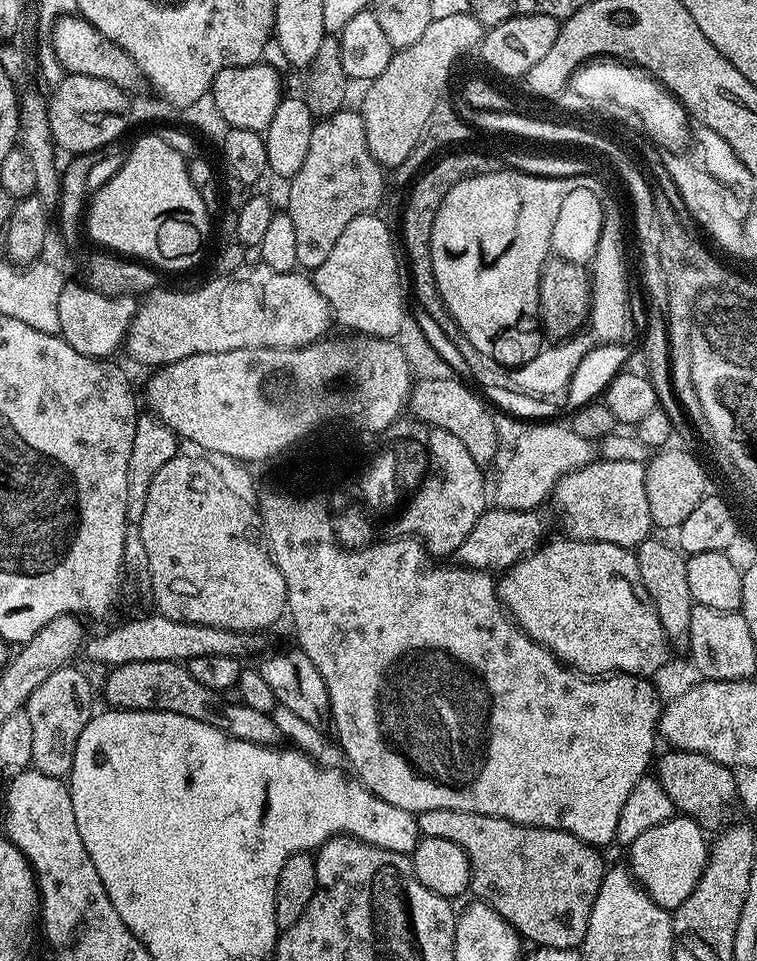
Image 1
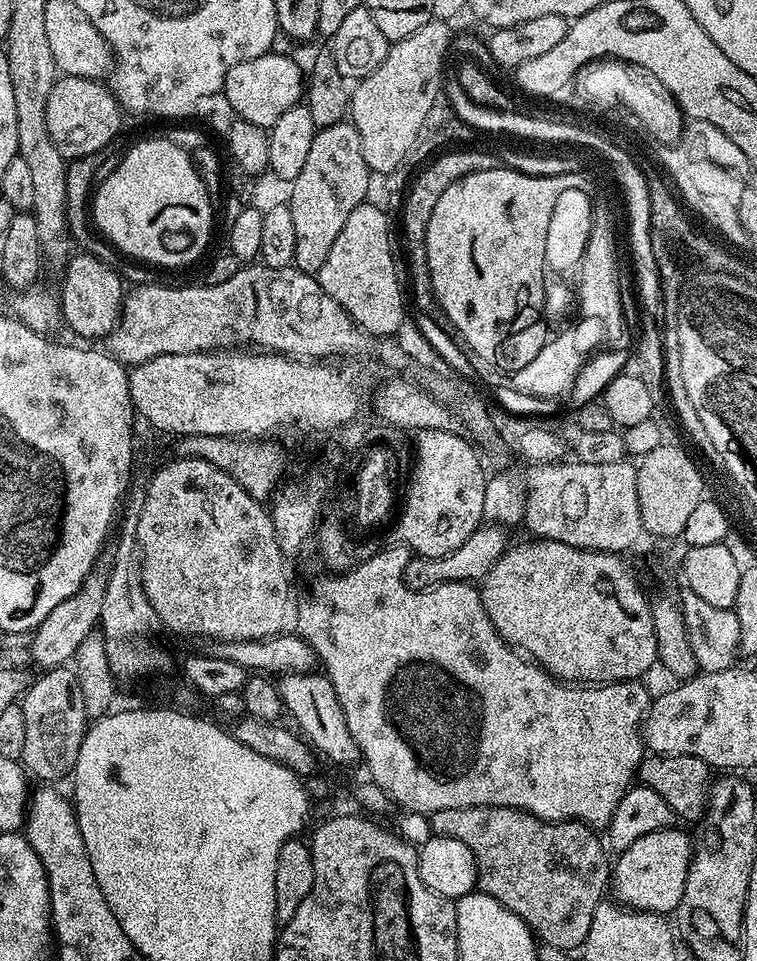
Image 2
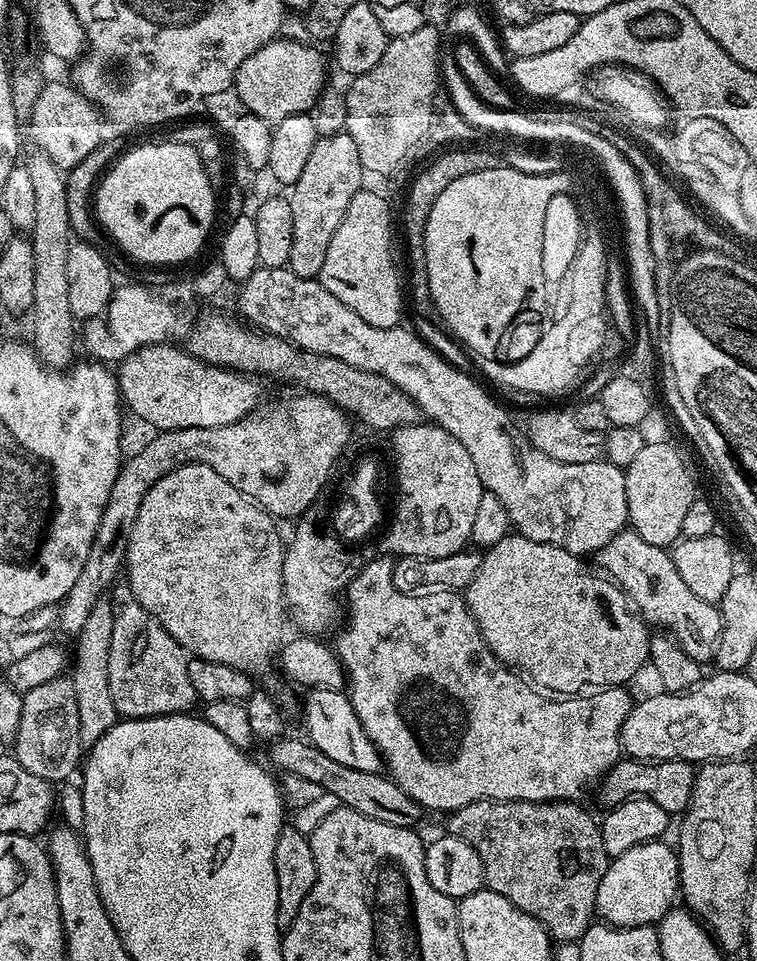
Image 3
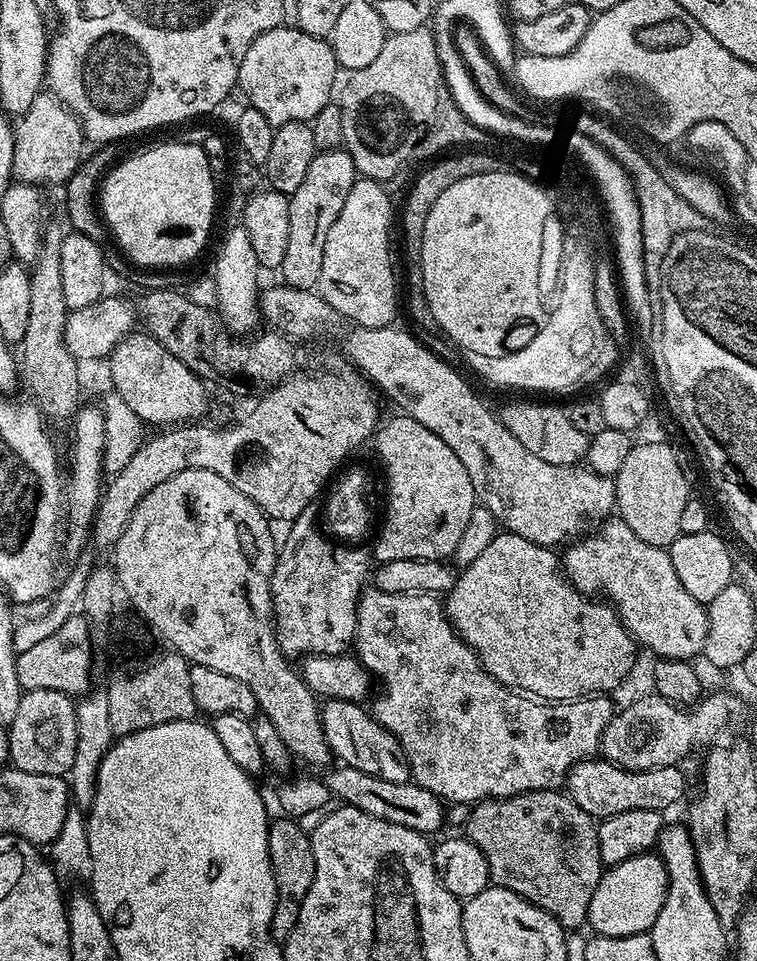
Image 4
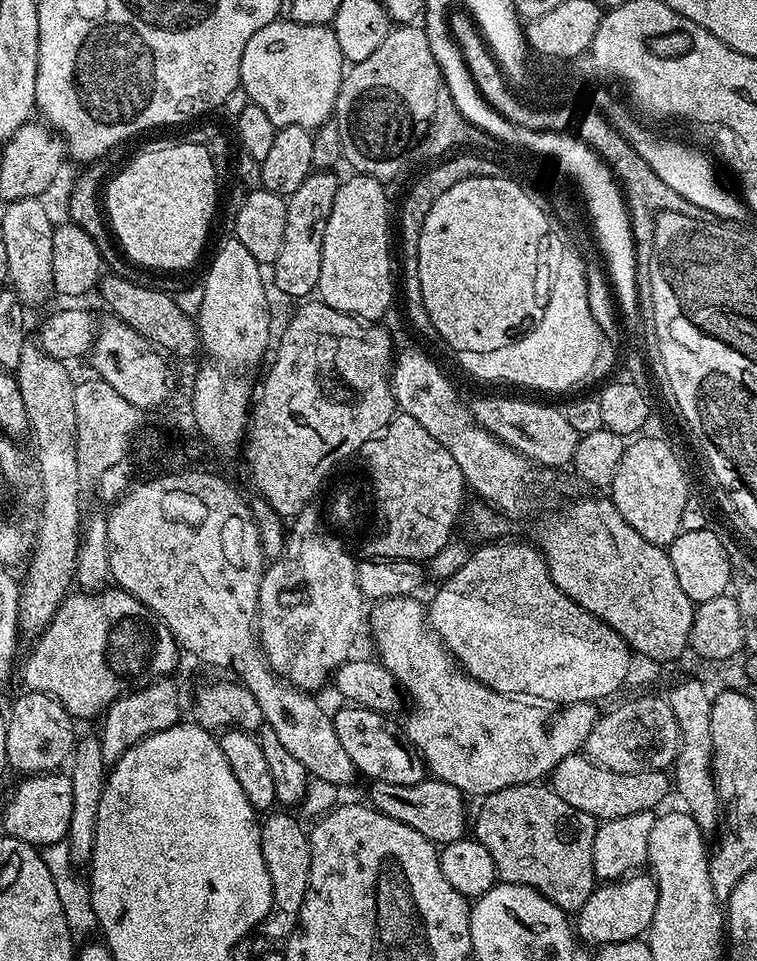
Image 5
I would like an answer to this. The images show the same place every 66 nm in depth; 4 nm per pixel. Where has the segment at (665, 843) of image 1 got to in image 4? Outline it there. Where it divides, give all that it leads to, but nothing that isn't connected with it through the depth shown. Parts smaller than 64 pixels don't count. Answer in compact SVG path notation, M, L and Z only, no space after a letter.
M651 851L641 852L639 856L631 856L622 862L605 867L598 882L598 890L594 890L594 898L590 898L587 927L592 927L591 931L597 936L633 936L650 933L666 900L667 880L666 866L660 857Z

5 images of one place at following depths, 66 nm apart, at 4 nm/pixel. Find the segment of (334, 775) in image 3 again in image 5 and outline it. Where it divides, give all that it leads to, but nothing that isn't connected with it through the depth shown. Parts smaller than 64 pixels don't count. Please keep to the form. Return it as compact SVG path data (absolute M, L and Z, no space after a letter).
M425 778L416 784L395 784L378 780L371 787L369 798L367 797L371 807L410 826L410 830L418 830L418 834L422 834L433 844L443 846L455 840L465 839L464 827L467 824L469 827L470 812L464 809L465 793L454 786L435 778Z

